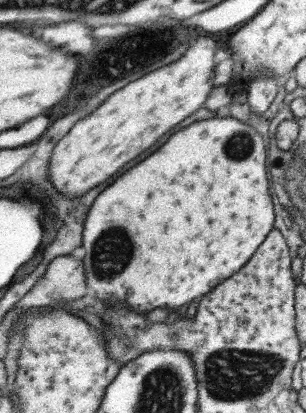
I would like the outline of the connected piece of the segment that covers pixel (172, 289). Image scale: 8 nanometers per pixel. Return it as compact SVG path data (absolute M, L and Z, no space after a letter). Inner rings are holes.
M211 117L200 122L192 122L180 132L172 134L156 152L152 152L148 158L126 170L120 178L116 178L110 186L106 186L96 200L92 202L88 216L84 220L84 232L82 232L82 244L84 249L84 258L82 258L82 267L84 267L84 279L89 293L96 294L96 298L103 304L108 301L114 301L118 305L124 305L123 308L130 306L130 310L147 314L155 308L165 308L168 310L183 309L186 302L204 297L206 292L210 292L216 284L224 282L230 274L234 274L244 262L254 255L258 244L263 242L271 232L274 224L274 210L272 210L272 199L268 194L268 180L266 180L266 148L260 134L246 122L226 117Z

